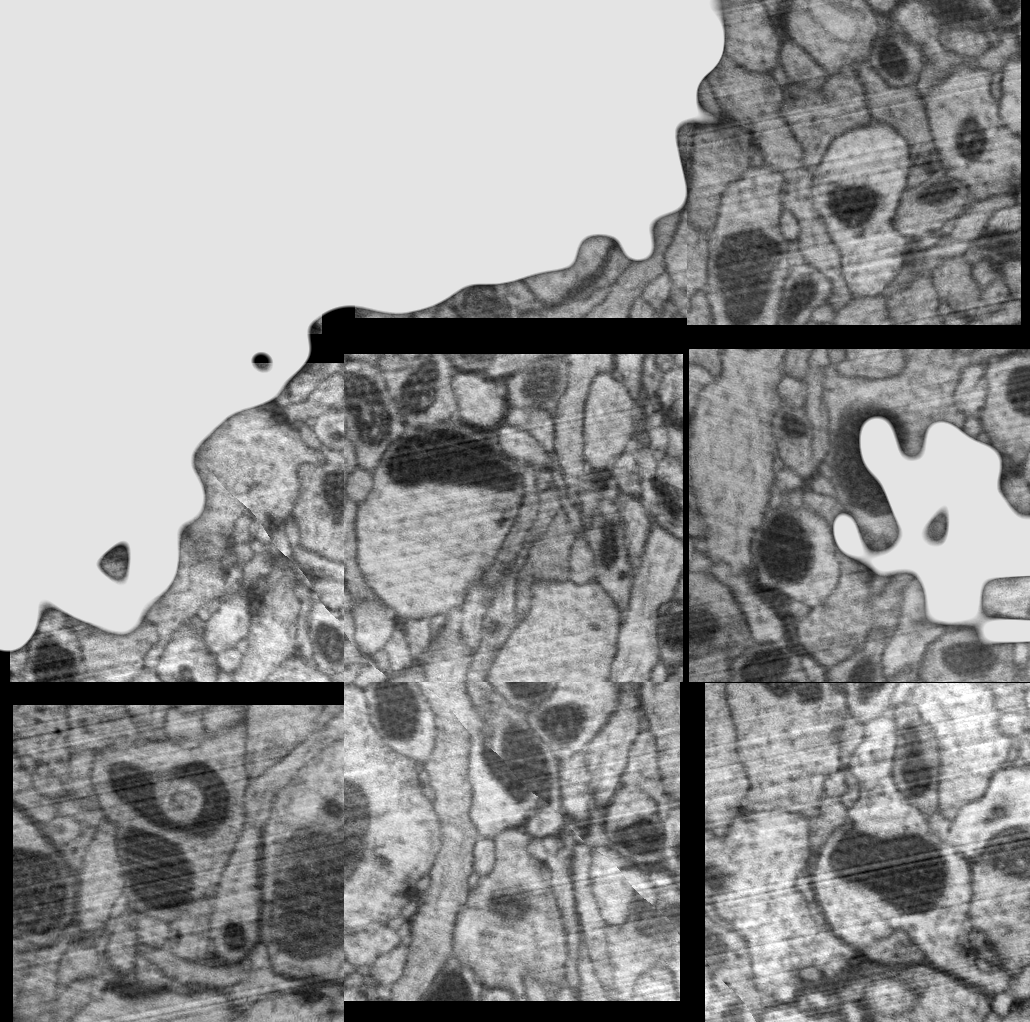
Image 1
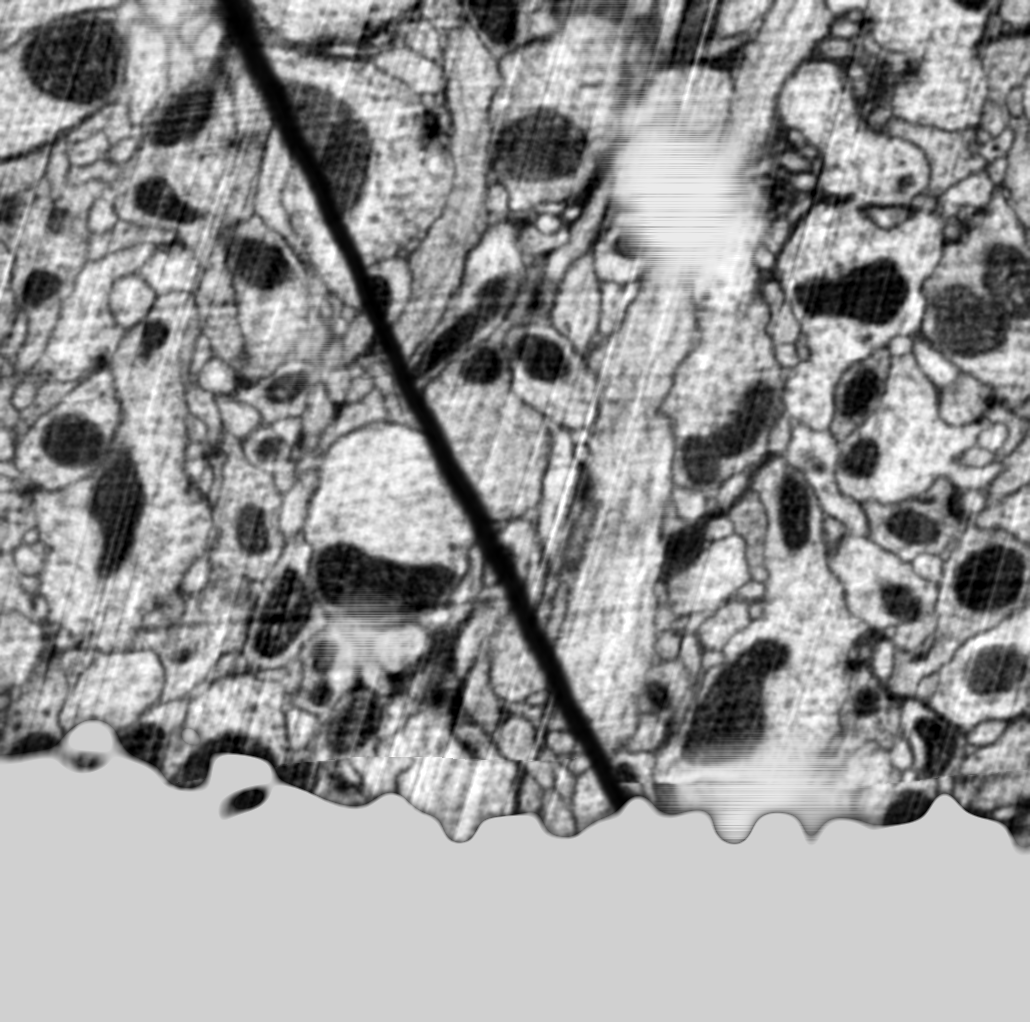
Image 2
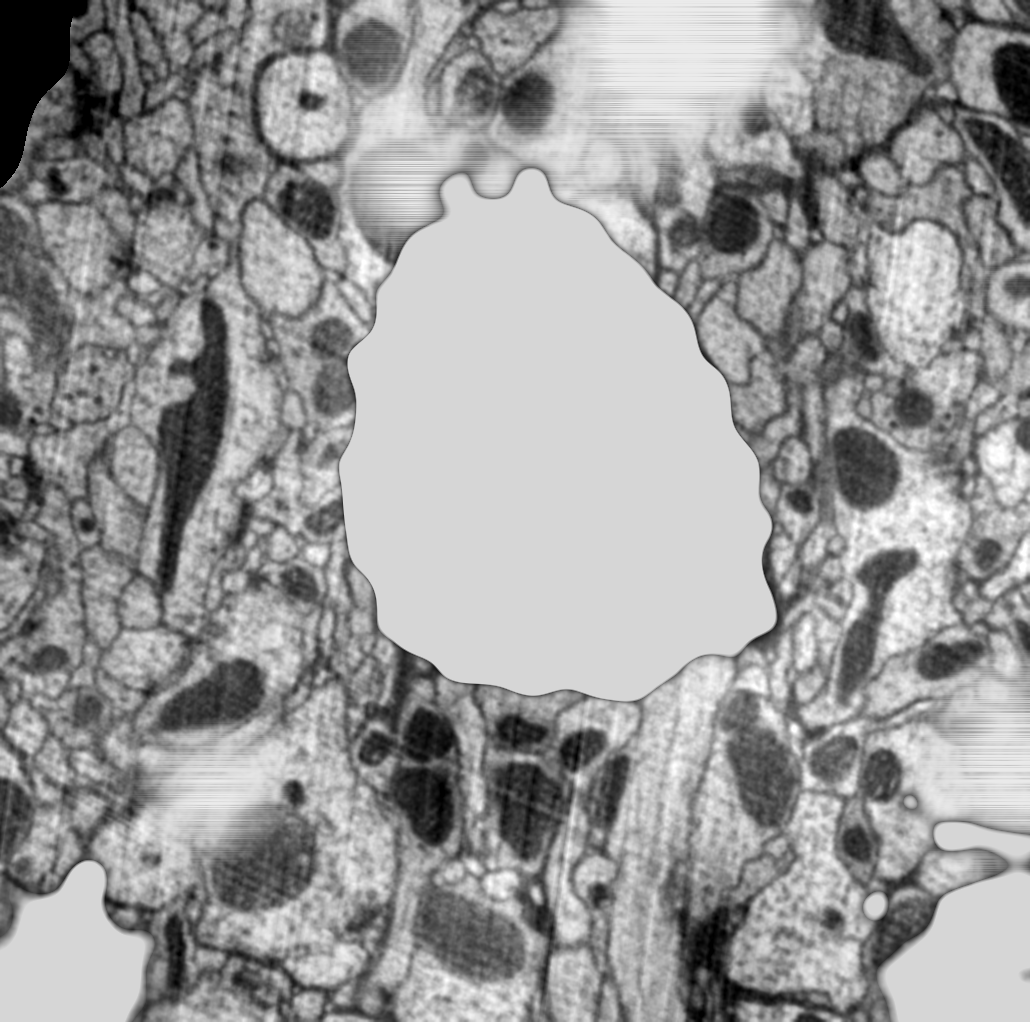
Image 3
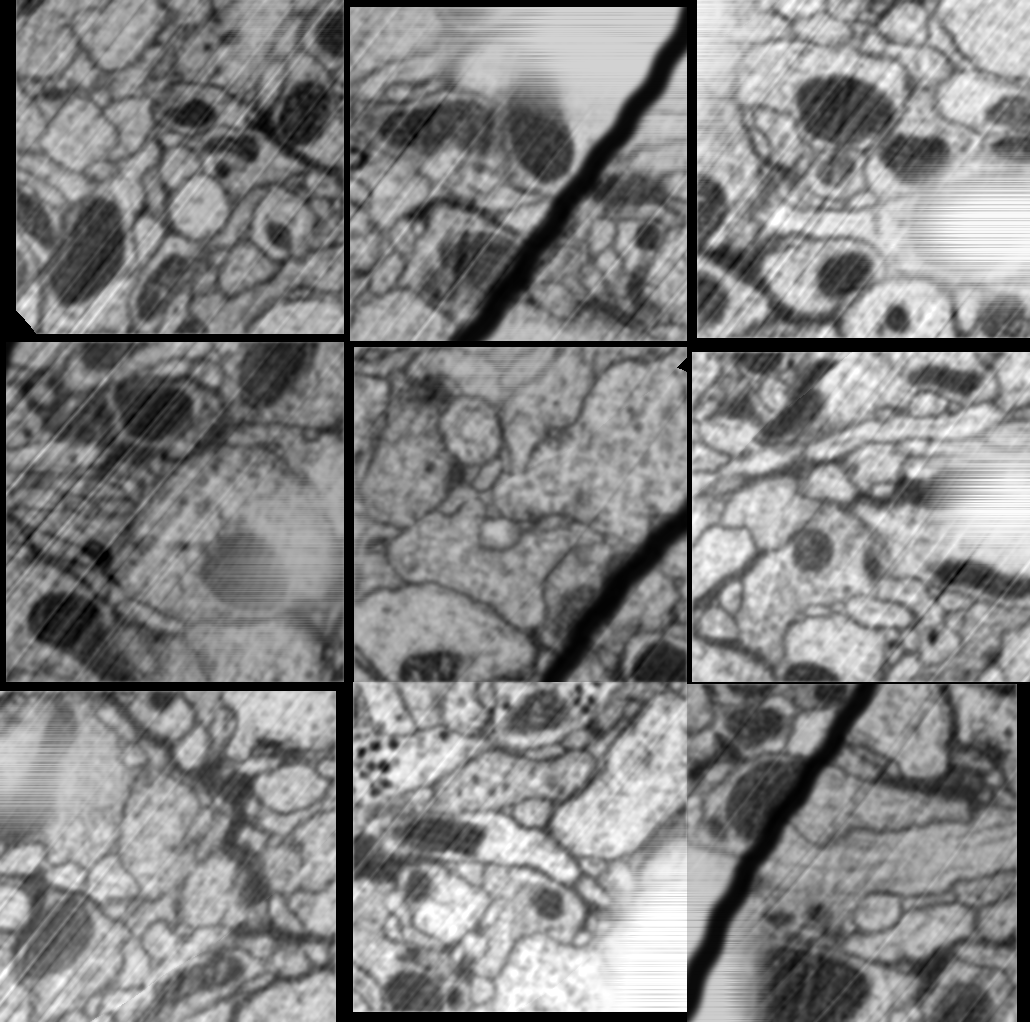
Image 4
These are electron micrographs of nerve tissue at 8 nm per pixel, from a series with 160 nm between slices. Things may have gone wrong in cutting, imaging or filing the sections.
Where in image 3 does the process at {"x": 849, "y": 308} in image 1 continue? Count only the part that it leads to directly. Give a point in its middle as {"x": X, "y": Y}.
{"x": 918, "y": 408}

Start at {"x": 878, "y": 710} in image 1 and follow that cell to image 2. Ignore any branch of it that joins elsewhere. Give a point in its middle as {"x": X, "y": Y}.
{"x": 766, "y": 714}

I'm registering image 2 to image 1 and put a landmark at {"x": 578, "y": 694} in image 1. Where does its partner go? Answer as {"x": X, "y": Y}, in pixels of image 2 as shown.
{"x": 523, "y": 379}

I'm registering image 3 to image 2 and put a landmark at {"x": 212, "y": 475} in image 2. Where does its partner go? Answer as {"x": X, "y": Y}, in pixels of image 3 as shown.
{"x": 276, "y": 490}

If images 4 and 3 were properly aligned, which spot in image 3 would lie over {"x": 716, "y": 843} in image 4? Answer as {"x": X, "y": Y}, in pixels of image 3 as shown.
{"x": 727, "y": 711}

